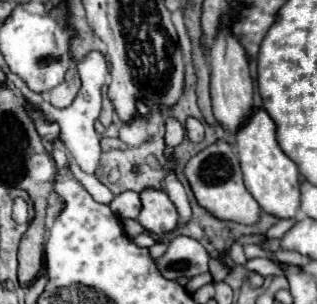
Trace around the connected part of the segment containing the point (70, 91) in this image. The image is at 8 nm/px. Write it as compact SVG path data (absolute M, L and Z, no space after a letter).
M69 70L65 80L49 92L49 102L57 108L65 108L71 104L71 100L77 96L77 92L79 92L79 74L77 74L77 70Z

